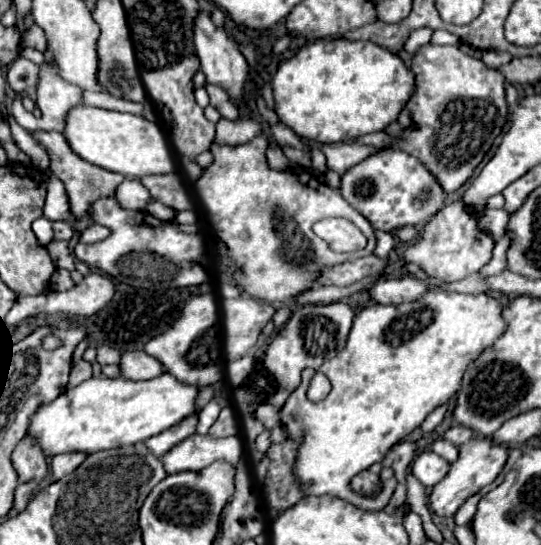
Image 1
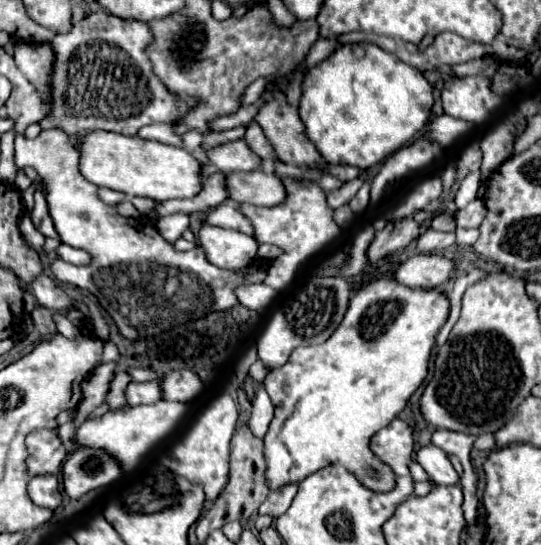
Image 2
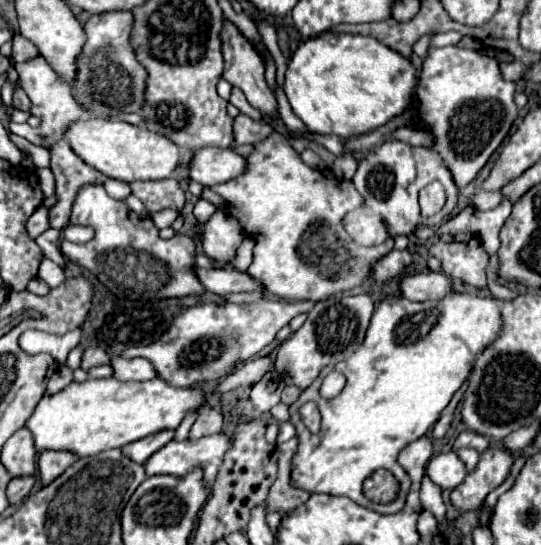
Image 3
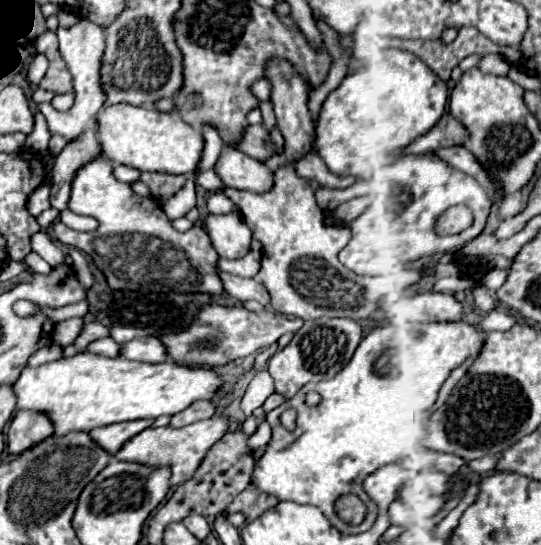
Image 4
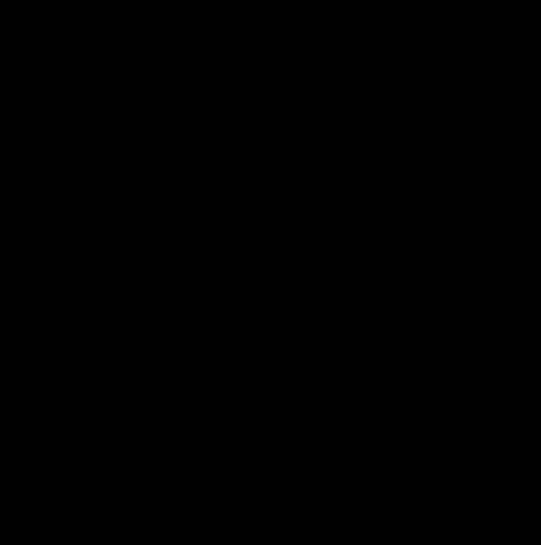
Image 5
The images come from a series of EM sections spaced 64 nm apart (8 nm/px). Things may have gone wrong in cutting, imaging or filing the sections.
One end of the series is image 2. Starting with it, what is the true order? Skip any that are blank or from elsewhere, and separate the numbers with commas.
2, 4, 3, 1

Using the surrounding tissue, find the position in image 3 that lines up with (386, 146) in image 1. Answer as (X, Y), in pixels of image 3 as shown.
(398, 142)

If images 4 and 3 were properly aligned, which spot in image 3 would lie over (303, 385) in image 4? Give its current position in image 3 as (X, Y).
(318, 372)

